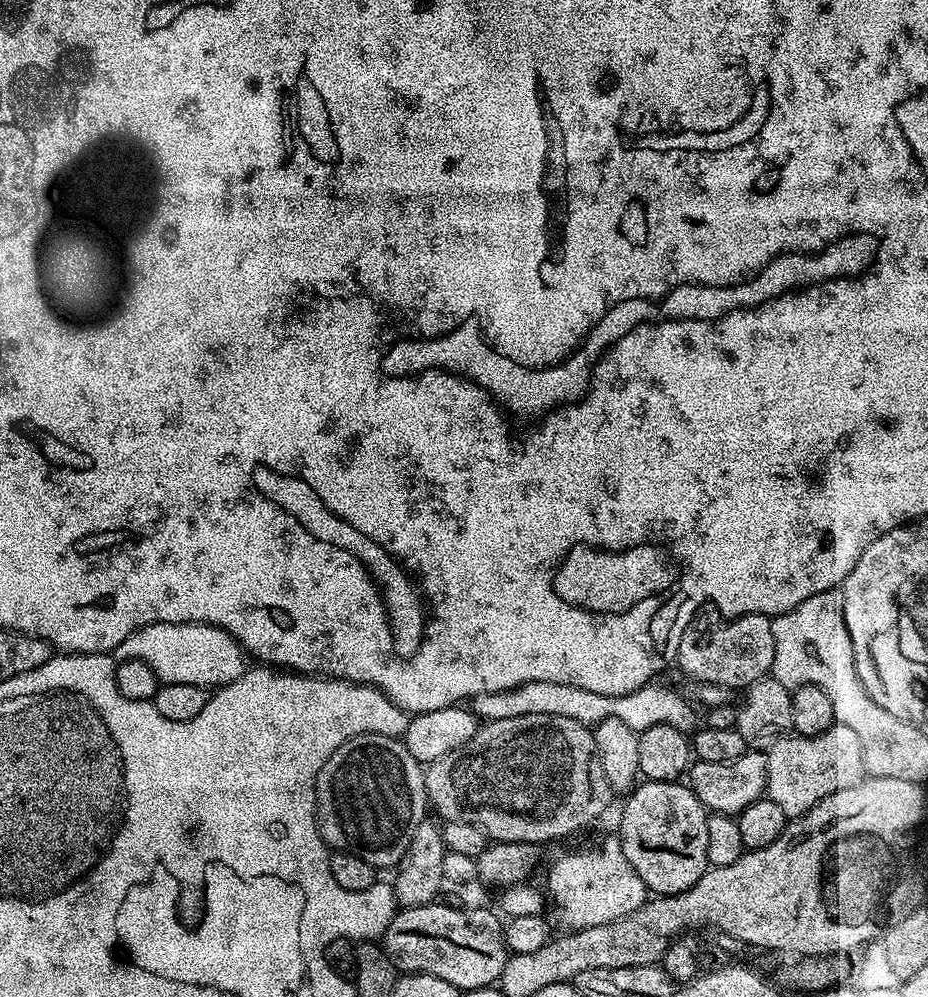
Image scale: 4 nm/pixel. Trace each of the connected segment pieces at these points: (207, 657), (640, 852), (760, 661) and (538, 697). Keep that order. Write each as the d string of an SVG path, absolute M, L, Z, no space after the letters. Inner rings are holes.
M150 623L132 631L115 648L112 656L118 662L138 660L146 663L163 684L194 684L214 688L238 679L248 668L246 653L237 640L229 632L212 624Z
M668 780L641 781L625 800L618 839L627 861L649 893L676 896L685 892L709 867L706 854L709 815L704 804L689 785Z
M711 615L706 617L705 620L693 618L686 626L686 630L680 639L676 664L689 676L689 681L710 682L718 686L730 686L735 690L743 690L758 678L769 675L774 662L772 620L766 616L733 616L723 620L719 615Z
M526 682L505 692L487 692L475 697L470 707L481 721L502 718L522 718L526 714L554 714L562 718L574 718L580 724L594 726L606 718L619 718L626 726L643 730L650 726L674 726L674 730L692 734L698 728L698 712L691 708L682 697L668 688L659 688L653 682L645 688L621 696L594 694L590 690L578 690L578 686L562 686L558 682Z

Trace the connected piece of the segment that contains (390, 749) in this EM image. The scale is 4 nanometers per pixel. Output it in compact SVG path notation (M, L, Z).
M366 734L365 736L350 738L342 746L338 746L338 750L334 750L334 754L330 754L326 766L322 766L322 770L316 779L316 821L320 827L324 843L328 845L329 849L337 852L349 852L366 862L370 862L372 867L377 870L388 867L388 869L391 869L400 863L400 859L406 854L406 846L410 846L410 838L414 838L414 830L418 830L418 822L426 819L424 808L426 809L427 804L428 793L424 790L424 768L413 758L410 750L406 750L403 739L394 736Z

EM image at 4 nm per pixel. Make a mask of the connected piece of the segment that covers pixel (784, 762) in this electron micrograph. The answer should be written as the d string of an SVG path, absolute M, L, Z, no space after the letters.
M835 723L830 730L817 736L797 736L789 734L781 736L767 749L768 765L766 766L766 796L789 818L805 816L822 798L834 794L838 790L846 790L858 781L865 779L864 759L862 758L862 741L847 726Z

